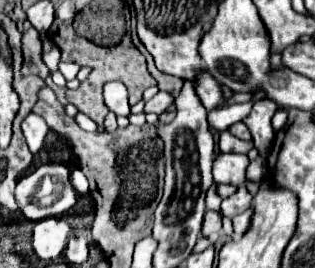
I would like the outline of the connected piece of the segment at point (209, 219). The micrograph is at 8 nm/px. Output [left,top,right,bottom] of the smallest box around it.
[202,211,222,237]

